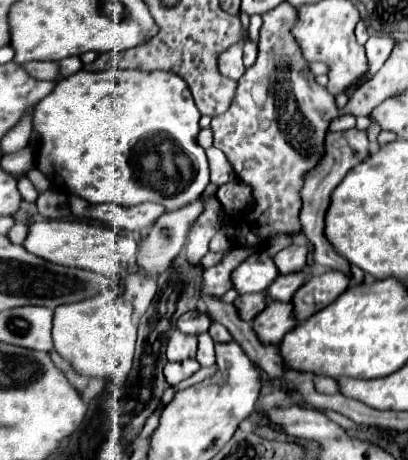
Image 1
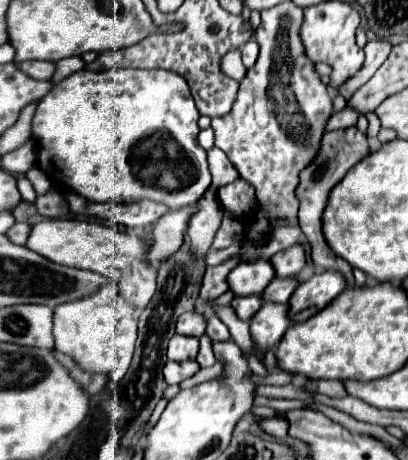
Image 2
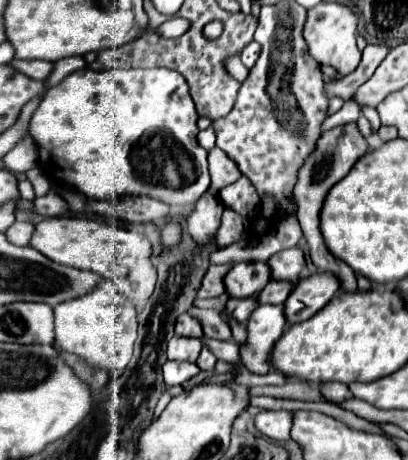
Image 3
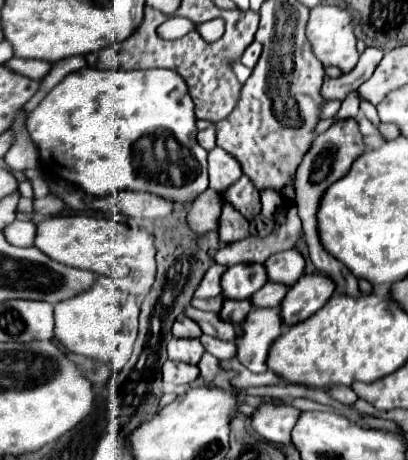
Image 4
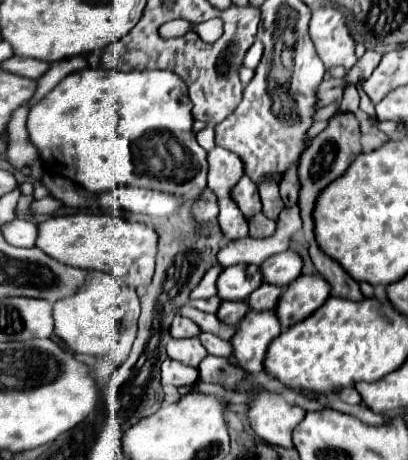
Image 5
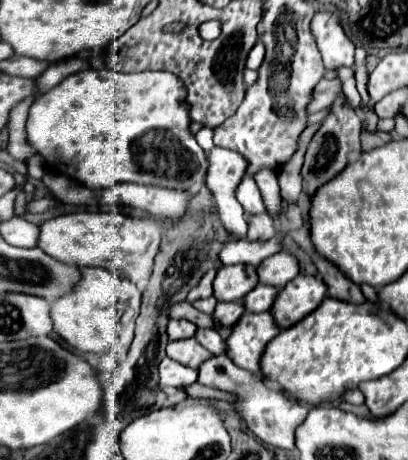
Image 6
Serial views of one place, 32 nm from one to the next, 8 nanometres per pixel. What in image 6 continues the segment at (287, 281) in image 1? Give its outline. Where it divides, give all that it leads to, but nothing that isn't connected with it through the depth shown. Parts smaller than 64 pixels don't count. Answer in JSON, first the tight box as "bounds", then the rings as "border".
{"bounds":[242,284,278,312],"border":[[[258,284],[252,292],[248,292],[248,296],[244,296],[242,304],[244,304],[246,312],[268,312],[276,294],[278,294],[278,288]]]}

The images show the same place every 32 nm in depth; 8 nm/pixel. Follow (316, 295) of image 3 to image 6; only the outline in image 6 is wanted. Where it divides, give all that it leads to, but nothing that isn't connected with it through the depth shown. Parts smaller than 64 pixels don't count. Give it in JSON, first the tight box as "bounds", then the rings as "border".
{"bounds":[270,276,326,330],"border":[[[296,276],[290,280],[272,302],[270,314],[280,330],[290,328],[298,320],[302,320],[308,312],[312,312],[324,298],[326,286],[322,280],[314,276]]]}

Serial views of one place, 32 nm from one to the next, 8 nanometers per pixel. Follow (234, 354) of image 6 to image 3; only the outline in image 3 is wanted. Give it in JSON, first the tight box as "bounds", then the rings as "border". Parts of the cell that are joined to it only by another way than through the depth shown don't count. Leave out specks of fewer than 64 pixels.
{"bounds":[240,306,286,374],"border":[[[258,306],[248,318],[248,340],[240,344],[240,362],[254,374],[266,374],[268,354],[286,326],[284,306]]]}

